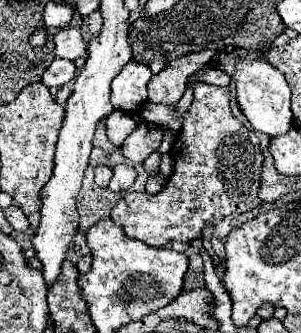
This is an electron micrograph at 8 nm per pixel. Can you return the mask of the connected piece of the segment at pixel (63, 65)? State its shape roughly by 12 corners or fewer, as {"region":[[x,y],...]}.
{"region":[[55,58],[43,74],[47,88],[59,88],[75,78],[71,60]]}

